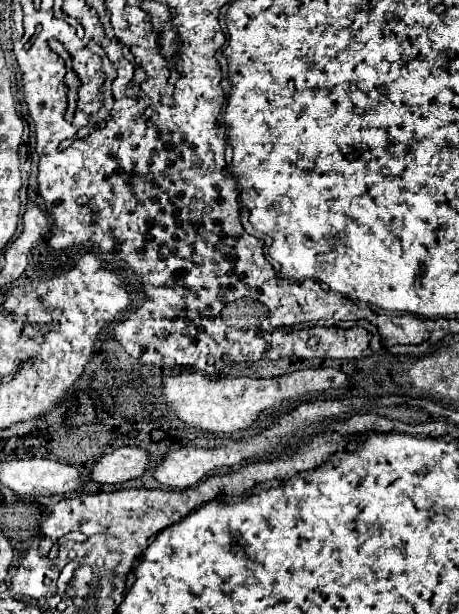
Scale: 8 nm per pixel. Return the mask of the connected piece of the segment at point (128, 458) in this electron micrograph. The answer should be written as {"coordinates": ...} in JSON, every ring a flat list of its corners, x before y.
{"coordinates":[[125,446,99,458,91,468,91,480,97,484,121,484,125,480,141,476,147,470,147,464,147,452]]}

